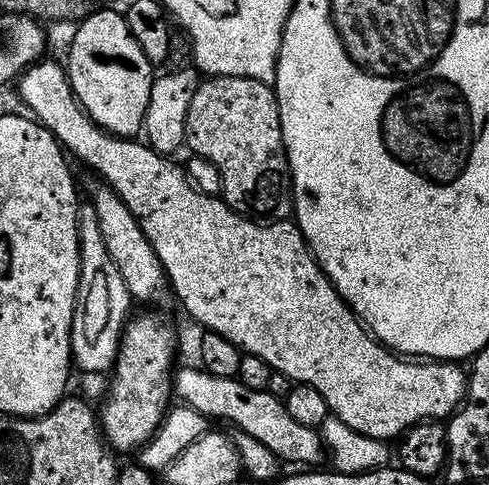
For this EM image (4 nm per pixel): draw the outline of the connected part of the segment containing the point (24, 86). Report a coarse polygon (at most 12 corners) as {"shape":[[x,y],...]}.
{"shape":[[59,62],[18,93],[140,223],[203,330],[393,442],[461,409],[403,359],[293,220],[201,193],[99,128]]}

